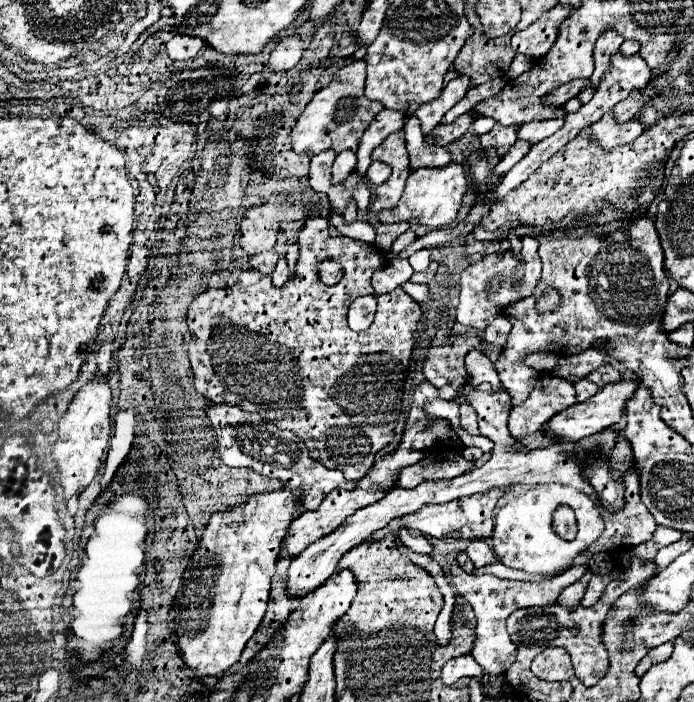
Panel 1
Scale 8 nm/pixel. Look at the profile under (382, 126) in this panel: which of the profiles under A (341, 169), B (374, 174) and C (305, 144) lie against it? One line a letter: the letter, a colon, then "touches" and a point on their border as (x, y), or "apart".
A: touches (357, 161)
B: touches (368, 167)
C: touches (367, 129)

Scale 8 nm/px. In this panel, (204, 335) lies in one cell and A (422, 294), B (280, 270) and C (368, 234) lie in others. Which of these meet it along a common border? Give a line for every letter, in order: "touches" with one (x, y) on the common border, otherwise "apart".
A: touches (410, 296)
B: touches (275, 284)
C: touches (355, 239)

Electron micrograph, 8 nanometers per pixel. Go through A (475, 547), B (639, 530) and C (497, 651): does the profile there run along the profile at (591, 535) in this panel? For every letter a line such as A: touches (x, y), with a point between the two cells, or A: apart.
A: touches (492, 550)
B: touches (601, 533)
C: touches (560, 573)

